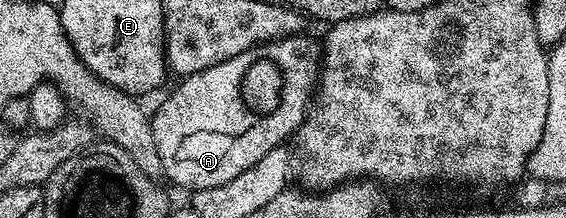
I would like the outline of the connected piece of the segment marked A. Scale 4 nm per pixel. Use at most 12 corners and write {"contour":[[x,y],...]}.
{"contour":[[299,34],[181,84],[151,115],[166,180],[223,185],[305,120]]}

